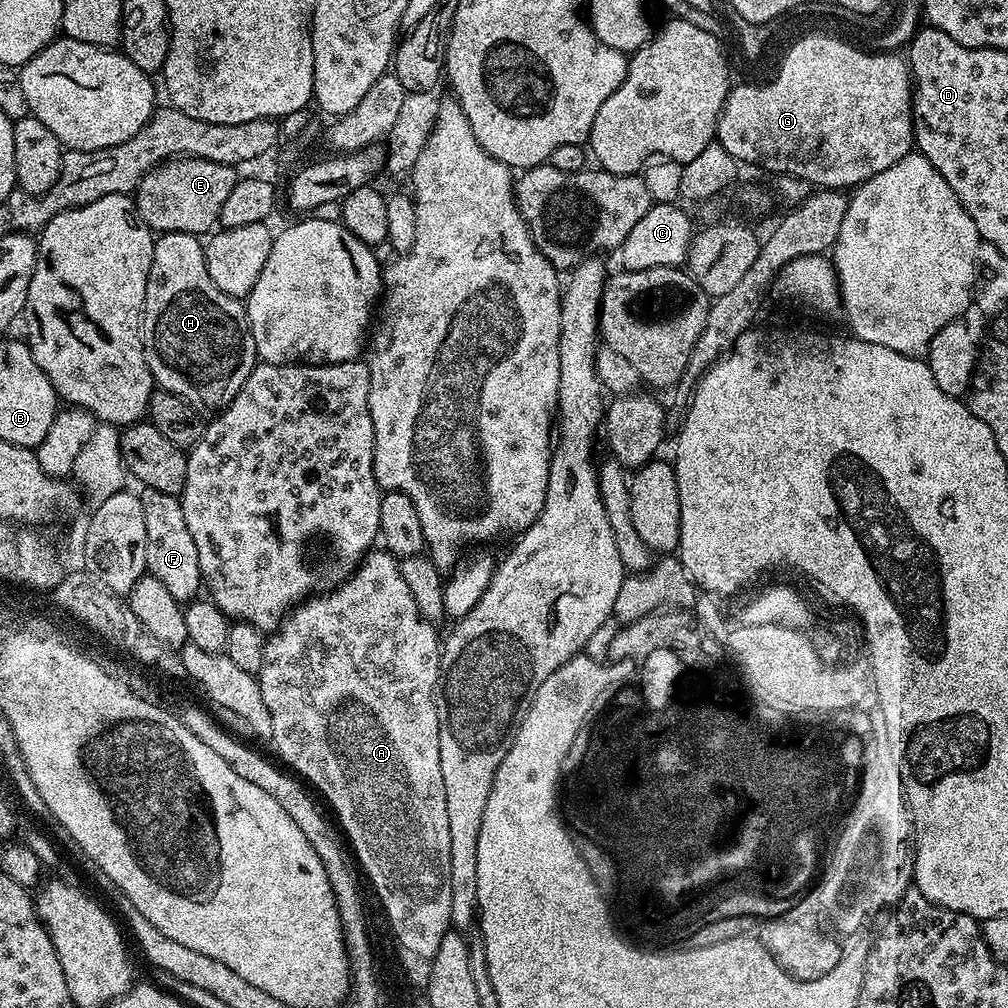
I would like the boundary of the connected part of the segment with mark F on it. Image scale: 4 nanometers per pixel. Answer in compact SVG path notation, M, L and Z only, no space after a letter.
M151 490L140 496L142 515L146 518L146 562L147 575L158 578L181 602L191 602L201 595L202 581L198 566L198 550L194 547L194 537L186 527L186 514L182 514L179 499L170 494Z

